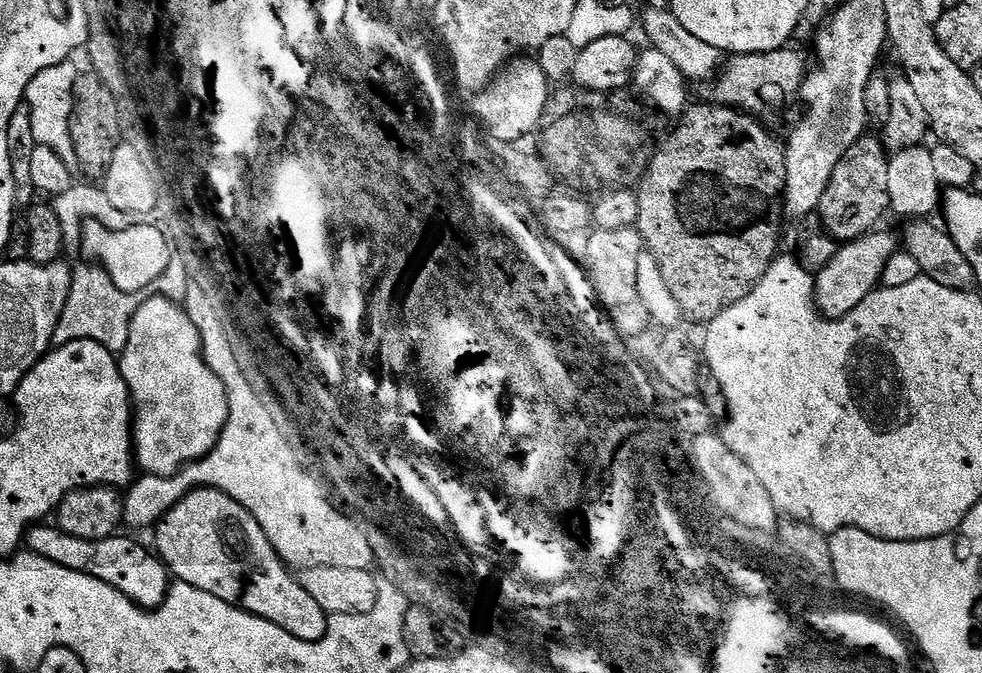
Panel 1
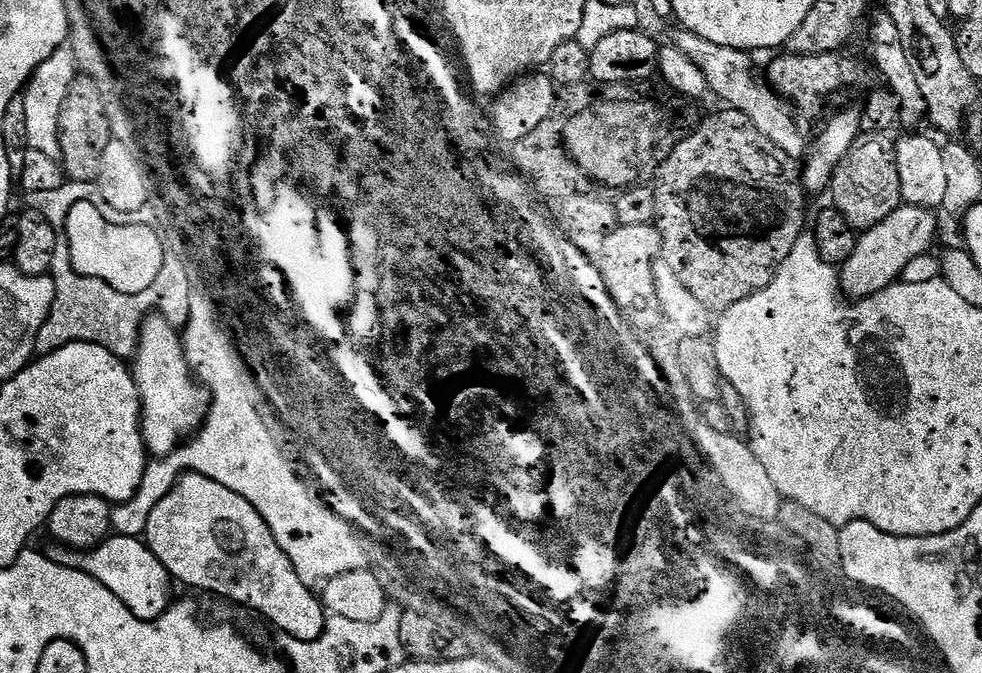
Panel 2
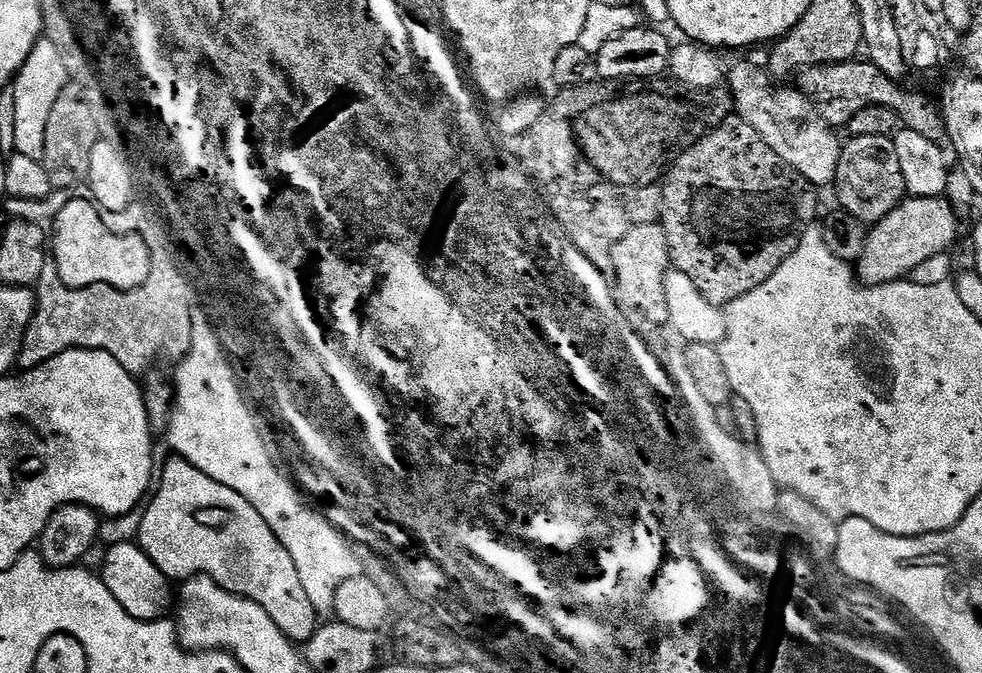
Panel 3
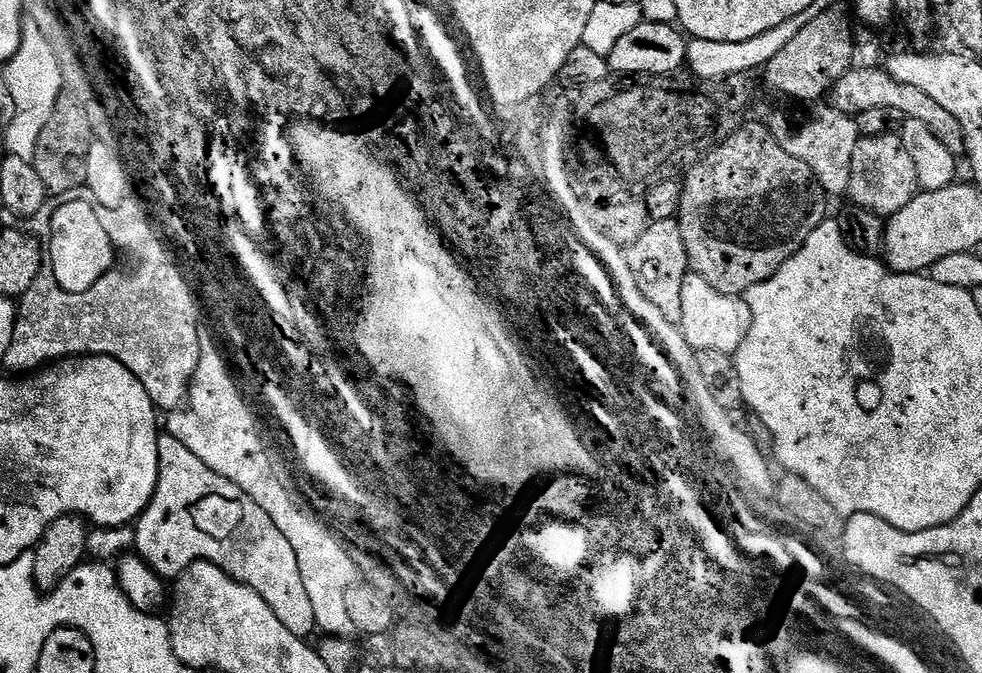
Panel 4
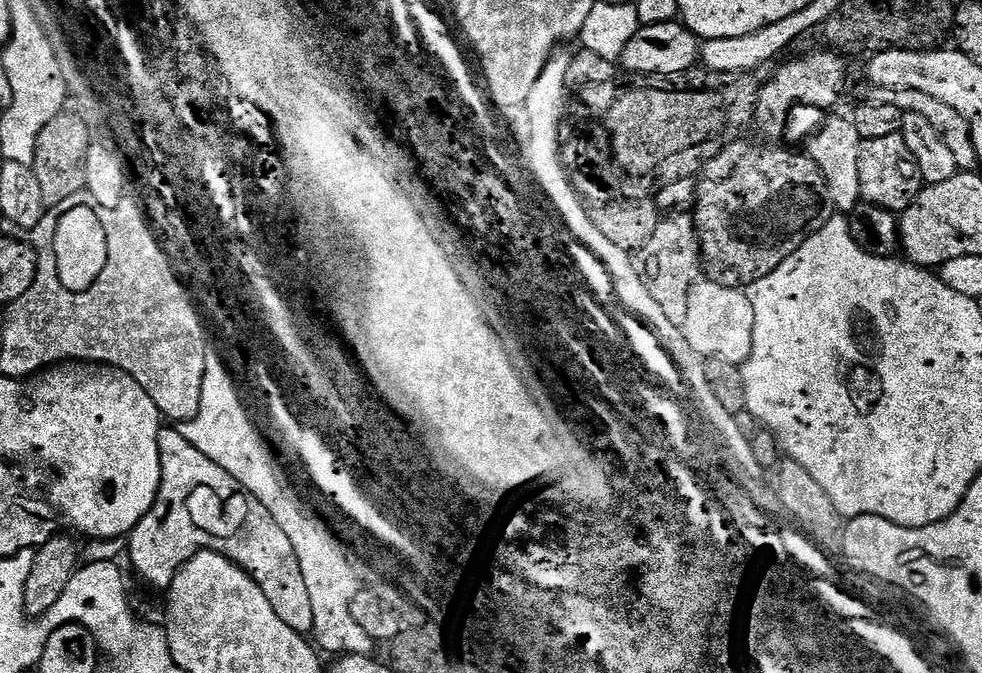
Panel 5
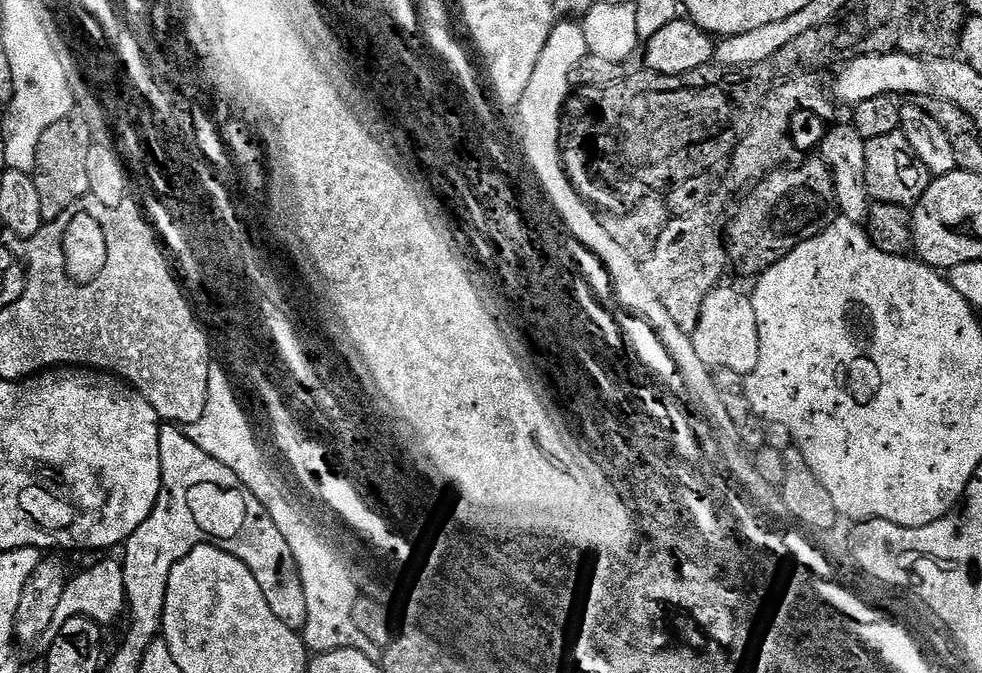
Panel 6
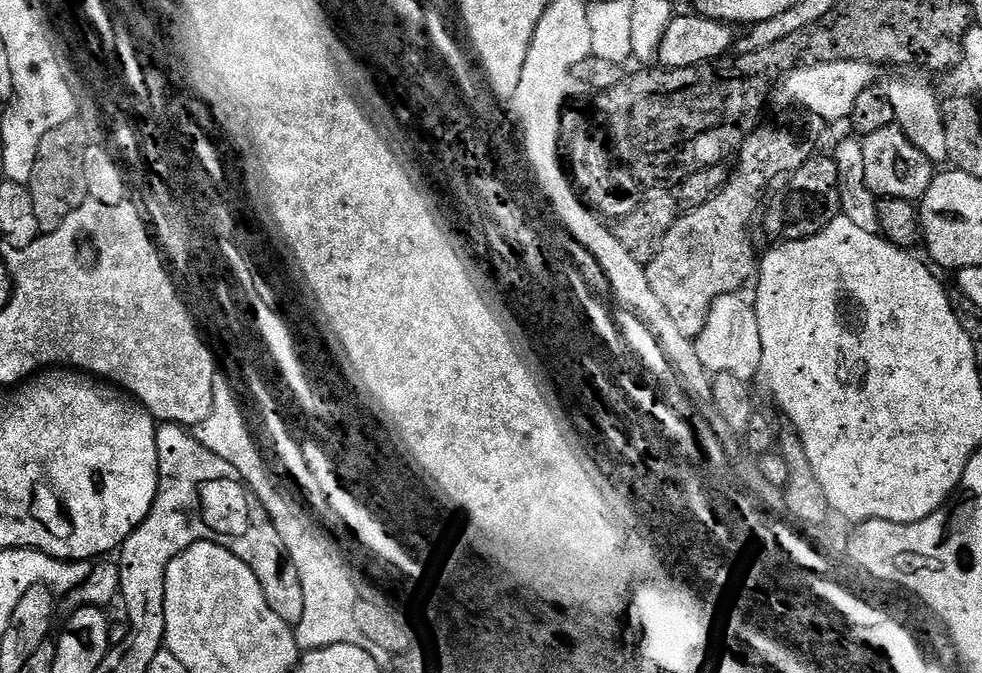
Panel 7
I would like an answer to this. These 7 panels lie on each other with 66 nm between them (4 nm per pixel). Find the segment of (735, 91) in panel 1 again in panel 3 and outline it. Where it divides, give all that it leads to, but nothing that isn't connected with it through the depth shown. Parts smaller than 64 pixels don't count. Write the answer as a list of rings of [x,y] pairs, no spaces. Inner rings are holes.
[[[853,58],[841,64],[817,64],[804,69],[798,76],[798,87],[817,108],[820,109],[825,120],[833,126],[846,126],[858,114],[858,110],[866,110],[870,106],[882,105],[883,108],[894,110],[899,123],[905,128],[912,128],[924,138],[930,138],[930,142],[943,145],[944,139],[949,139],[950,125],[944,118],[943,111],[935,99],[931,100],[924,92],[911,92],[898,80],[891,80],[878,66],[869,63],[864,58]]]

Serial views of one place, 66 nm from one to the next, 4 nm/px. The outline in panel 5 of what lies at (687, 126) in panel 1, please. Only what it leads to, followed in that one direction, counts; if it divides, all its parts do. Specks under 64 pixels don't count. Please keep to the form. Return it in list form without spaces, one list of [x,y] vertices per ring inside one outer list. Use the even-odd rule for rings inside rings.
[[[741,138],[726,146],[718,158],[705,166],[704,181],[701,179],[696,188],[694,209],[694,227],[706,261],[707,279],[741,290],[766,278],[766,274],[774,274],[774,270],[778,270],[778,266],[782,266],[782,262],[786,262],[786,258],[790,258],[806,238],[818,234],[834,214],[826,178],[810,157],[806,154],[795,156],[784,148],[755,148],[746,141]]]

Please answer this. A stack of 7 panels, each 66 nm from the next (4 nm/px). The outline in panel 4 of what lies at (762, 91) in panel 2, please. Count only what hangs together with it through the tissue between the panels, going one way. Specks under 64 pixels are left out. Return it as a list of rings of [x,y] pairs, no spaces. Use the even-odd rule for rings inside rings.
[[[820,102],[815,105],[816,113],[795,132],[788,125],[788,120],[780,112],[772,112],[766,119],[766,127],[775,140],[786,150],[786,154],[794,154],[818,178],[818,182],[831,197],[845,195],[849,188],[850,172],[854,149],[862,139],[857,128],[855,117],[833,108],[831,103]]]

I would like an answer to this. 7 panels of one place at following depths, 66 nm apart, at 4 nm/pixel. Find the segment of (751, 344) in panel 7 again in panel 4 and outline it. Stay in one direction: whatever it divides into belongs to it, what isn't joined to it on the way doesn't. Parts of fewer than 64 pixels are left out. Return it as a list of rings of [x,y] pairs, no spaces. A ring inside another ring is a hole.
[[[688,274],[685,275],[682,282],[678,325],[686,342],[698,353],[703,354],[706,350],[718,350],[722,354],[732,356],[740,349],[750,330],[752,315],[743,298],[722,294],[718,290],[714,290],[714,286],[710,286],[710,282],[706,282],[706,278]]]

